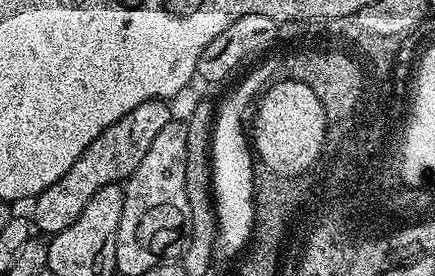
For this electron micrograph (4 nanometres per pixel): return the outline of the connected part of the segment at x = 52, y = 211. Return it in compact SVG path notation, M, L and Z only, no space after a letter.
M147 100L142 102L142 106L134 106L130 114L118 118L114 126L106 126L106 130L102 130L102 134L98 134L98 138L94 138L86 150L82 150L78 162L74 162L74 166L70 166L70 170L66 170L66 174L54 182L54 186L42 190L31 201L30 220L35 231L45 232L40 234L48 238L56 236L66 230L66 226L78 222L78 214L86 210L86 202L90 202L90 198L94 198L102 186L127 182L130 174L138 170L146 150L150 150L154 137L166 127L166 122L174 119L174 112L168 107L165 101Z

